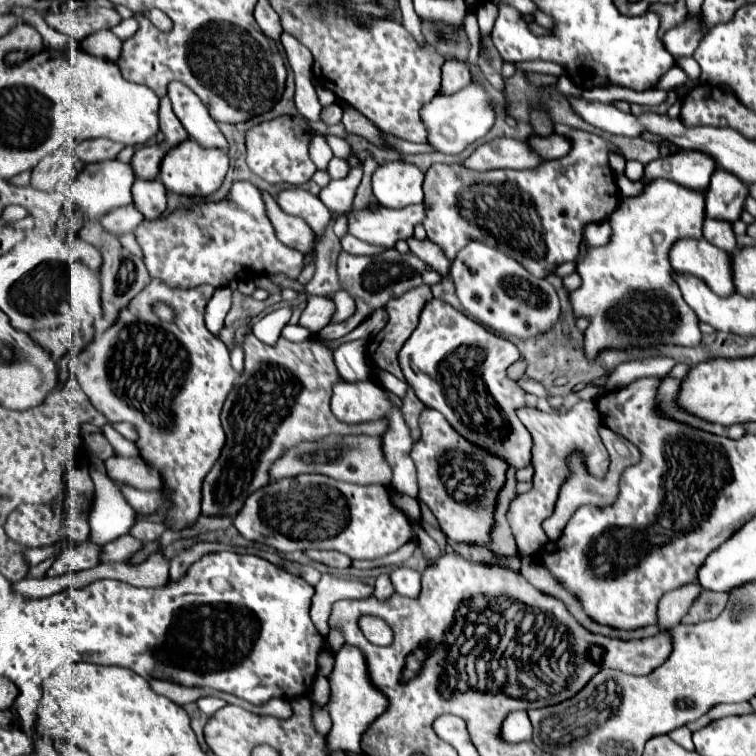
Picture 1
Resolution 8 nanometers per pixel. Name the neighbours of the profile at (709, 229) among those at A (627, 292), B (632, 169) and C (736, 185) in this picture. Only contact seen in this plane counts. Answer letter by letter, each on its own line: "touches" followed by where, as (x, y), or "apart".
A: touches (702, 228)
B: apart
C: touches (719, 219)

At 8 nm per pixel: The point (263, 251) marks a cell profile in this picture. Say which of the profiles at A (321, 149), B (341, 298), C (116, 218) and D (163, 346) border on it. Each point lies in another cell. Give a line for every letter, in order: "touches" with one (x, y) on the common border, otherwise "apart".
A: apart
B: apart
C: touches (137, 226)
D: touches (178, 287)

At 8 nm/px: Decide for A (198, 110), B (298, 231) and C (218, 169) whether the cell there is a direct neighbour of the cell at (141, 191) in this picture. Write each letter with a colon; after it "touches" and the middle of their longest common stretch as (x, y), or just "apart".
A: apart
B: apart
C: touches (162, 183)

